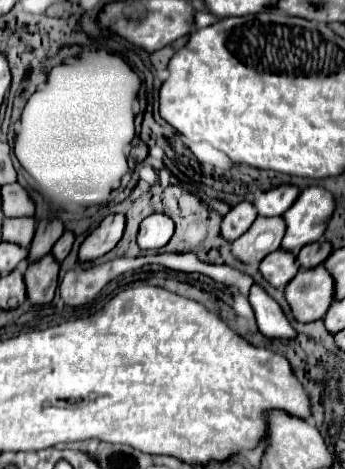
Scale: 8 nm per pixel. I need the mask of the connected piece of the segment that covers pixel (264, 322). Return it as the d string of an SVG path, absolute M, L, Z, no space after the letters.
M253 283L253 287L249 289L249 303L255 311L259 331L265 337L295 337L297 331L291 327L281 305L271 295L267 295L261 285Z

